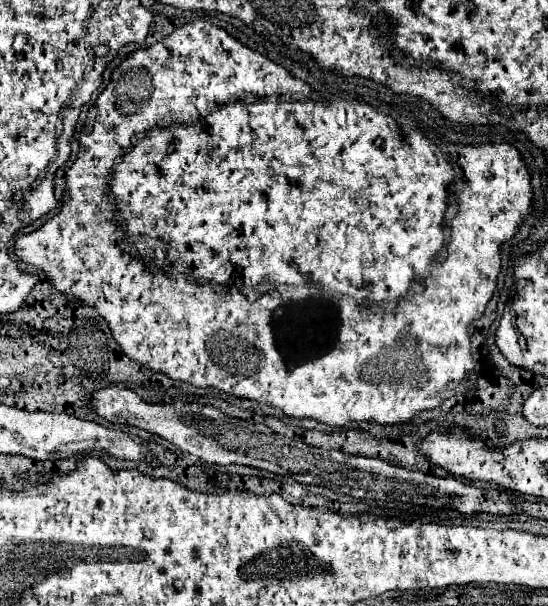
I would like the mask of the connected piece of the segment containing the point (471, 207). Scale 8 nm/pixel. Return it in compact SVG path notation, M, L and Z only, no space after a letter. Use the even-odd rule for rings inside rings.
M200 19L200 21L192 21L192 23L188 23L188 25L182 25L182 27L178 27L178 29L176 29L176 31L174 31L174 33L172 33L172 35L168 35L168 37L164 37L164 39L162 39L162 41L160 41L160 43L156 43L156 45L152 45L152 47L146 47L146 49L138 49L138 51L134 51L134 53L130 53L130 55L128 55L128 59L126 59L126 61L122 61L122 63L120 63L120 67L116 67L116 69L114 69L114 71L112 71L112 81L110 81L110 85L108 85L108 87L106 87L106 89L104 89L104 91L102 91L102 93L100 93L100 95L98 95L98 99L96 99L96 101L94 101L94 105L92 105L92 107L90 107L90 111L88 111L88 117L86 117L86 121L84 121L84 127L82 127L82 131L80 131L80 137L78 137L78 141L80 141L80 155L78 155L78 159L76 159L76 161L74 161L74 165L72 165L72 167L70 167L70 169L68 169L68 171L66 171L66 181L68 181L68 187L66 187L66 193L64 193L64 205L62 205L62 209L60 209L60 213L58 213L58 215L54 215L54 217L52 217L52 219L48 219L48 221L46 221L46 223L44 223L44 225L42 225L42 227L40 227L40 229L38 229L38 231L32 231L32 233L30 233L30 235L22 235L22 237L18 237L18 241L16 241L16 255L18 255L18 257L20 257L20 259L22 259L22 261L26 261L26 263L32 263L32 265L34 265L34 267L38 267L38 269L42 269L42 271L44 271L44 273L48 273L48 277L50 277L50 281L52 281L52 285L54 285L54 287L56 287L56 289L58 289L58 291L64 291L64 293L72 293L72 295L74 295L74 297L76 297L76 299L80 299L80 301L82 301L82 303L86 303L86 305L92 305L92 307L96 307L96 309L98 309L98 313L100 313L100 315L102 315L102 317L104 317L104 319L106 319L106 321L108 321L108 325L110 325L110 331L112 331L112 337L114 337L114 339L116 339L116 343L118 343L118 345L120 345L120 349L122 349L122 351L124 351L124 353L126 353L126 355L128 355L128 357L130 357L130 359L134 359L134 361L138 361L138 363L144 363L144 365L148 365L148 367L150 367L150 369L152 369L152 371L162 371L162 373L166 373L166 375L168 375L168 377L172 377L172 379L180 379L180 381L188 381L188 383L192 383L192 385L196 385L196 387L216 387L216 389L220 389L220 391L224 391L224 393L228 393L228 395L234 395L234 397L248 397L248 399L254 399L254 401L260 401L260 403L268 403L268 405L274 405L274 407L278 407L278 409L282 409L282 411L284 411L284 413L286 413L286 415L290 415L290 417L314 417L314 419L320 419L320 421L324 421L324 423L326 423L326 425L332 425L332 427L342 427L342 425L346 425L346 423L348 423L348 421L356 421L356 423L360 423L360 421L370 421L370 419L372 419L372 421L376 421L376 423L386 423L386 425L390 425L390 423L404 423L404 421L410 421L410 419L412 419L412 417L414 417L414 415L418 415L418 413L422 413L422 411L426 411L426 409L434 409L434 407L438 407L438 405L440 405L440 403L442 403L442 401L444 401L444 399L448 399L448 397L452 397L452 395L456 395L456 393L466 393L466 391L468 391L468 389L472 389L472 387L476 387L476 381L474 381L474 363L472 363L472 357L470 357L470 337L468 337L468 325L470 325L470 323L472 323L472 321L476 321L476 319L480 319L480 317L482 317L482 313L484 313L484 309L486 309L486 303L488 303L488 301L490 301L490 297L492 297L492 293L494 293L494 287L496 287L496 275L498 275L498 271L500 271L500 243L504 243L504 241L508 241L508 239L510 239L510 237L512 237L512 235L514 235L514 233L516 233L516 229L518 229L518 225L520 225L520 221L522 221L522 217L526 217L526 215L528 215L528 211L530 211L530 203L532 203L532 187L530 187L530 173L528 173L528 169L526 169L526 165L524 165L524 163L522 163L522 159L520 159L520 153L518 153L518 151L516 151L516 149L514 149L514 147L512 147L512 145L506 145L506 143L496 143L496 145L478 145L478 147L475 147L475 146L462 146L462 145L454 145L454 144L452 144L452 156L453 156L453 157L454 157L454 159L455 159L455 160L456 160L456 165L458 165L458 167L460 167L460 171L462 171L462 175L464 175L464 191L460 191L460 193L458 193L458 211L456 211L456 215L454 215L454 219L450 219L450 221L448 221L448 225L450 225L450 231L452 231L452 233L450 233L450 243L448 243L448 247L446 247L446 251L448 251L448 253L446 253L446 255L444 255L444 257L440 257L440 259L436 259L436 255L440 255L440 253L442 253L442 247L444 247L444 241L446 241L446 235L444 235L444 231L442 231L442 227L440 227L440 225L442 225L442 221L444 221L444 209L446 209L446 205L448 205L448 195L450 195L450 191L448 191L448 187L450 187L450 183L452 183L452 181L454 181L454 175L456 175L456 173L454 173L454 165L452 165L452 161L450 161L450 159L448 159L448 157L446 157L446 155L444 155L444 153L442 153L442 151L438 151L438 147L436 147L436 145L432 145L432 143L430 143L430 141L428 141L428 139L426 139L426 137L424 137L424 135L422 135L422 133L420 133L420 131L418 131L418 129L410 129L410 127L404 127L404 125L400 125L400 123L398 123L398 121L396 121L396 117L394 117L394 115L386 115L386 113L380 113L380 111L378 111L378 109L374 109L374 107L370 107L370 105L368 105L368 103L358 103L358 101L336 101L336 103L334 103L334 105L324 105L324 103L284 103L284 101L258 101L258 103L256 103L256 99L260 99L260 97L278 97L278 99L280 99L280 97L284 97L284 99L292 99L292 101L307 101L307 100L309 100L309 99L310 99L310 98L309 98L309 97L310 97L310 93L312 93L312 91L310 91L310 87L308 87L308 85L306 85L306 83L302 83L302 81L298 81L298 79L292 79L292 77L290 77L290 73L288 73L288 71L286 71L286 69L284 69L284 67L282 67L282 65L276 65L276 63L272 63L272 61L268 61L268 59L266 59L266 57L264 57L264 55L260 55L260 53L256 53L256 51L252 51L252 49L248 49L248 47L246 47L246 45L242 45L242 43L240 43L240 41L236 41L236 39L234 39L234 37L230 37L230 35L228 35L228 33L226 33L226 31L224 31L224 29L220 29L220 27L216 27L216 25L212 25L212 23L208 23L208 21L202 21L202 19ZM192 117L200 117L200 119L198 119L198 121L194 121L194 123L186 123L186 125L178 125L178 127L170 127L170 129L164 129L164 131L152 131L152 133L150 133L150 135L148 135L148 137L144 137L144 139L142 139L142 141L140 141L140 137L142 137L142 133L146 133L146 131L150 131L150 129L154 129L154 127L158 127L158 125L162 125L162 123L164 123L164 121L166 121L166 123L176 123L176 121L192 121ZM368 163L376 163L376 171L374 171L374 169L372 169L372 167L370 167L370 165L368 165ZM110 183L112 183L112 193L114 193L114 195L116 195L116 211L118 211L118 215L116 215L116 221L122 221L122 225L124 225L124 227L122 227L122 225L116 225L116 223L114 223L114 203L112 203L112 199L110 199ZM124 229L126 229L126 239L128 239L128 245L130 245L130 247L132 247L132 249L134 249L134 251L136 251L136 253L140 253L140 255L142 255L142 257L144 257L144 259L146 259L146 261L150 261L150 263L154 263L154 265L160 265L160 249L166 249L166 259L168 259L168 261L170 261L170 265L172 265L172 269L174 269L174 271L176 271L176 273L182 273L182 275L186 275L186 277L176 277L176 275L170 275L170 273L168 273L168 271L164 271L164 269L156 269L156 267L148 267L148 263L146 263L146 261L144 261L144 259L140 259L140 257L136 257L136 255L130 255L130 253L128 253L128 251L126 251L126 249L124 249L124 243L126 243L126 241L124 241ZM188 277L194 277L194 279L198 279L198 283L208 283L208 281L210 281L210 283L214 283L214 285L226 285L226 287L224 287L224 289L212 289L212 285L196 285L196 281L188 281ZM230 281L238 281L238 283L242 283L242 285L246 285L246 287L250 287L250 289L254 289L254 293L248 293L248 291L244 291L244 289L236 289L236 285L228 285L228 283L230 283ZM306 281L314 281L314 285L318 285L318 287L320 287L320 289L332 289L332 291L338 291L338 293L332 293L332 291L320 291L320 289L318 289L318 287L312 287L312 285L308 285L308 283L306 283ZM272 287L276 287L276 289L274 289L274 291L272 291L272 293L262 293L262 295L260 295L260 293L256 293L256 291L264 291L264 289L272 289ZM342 293L348 293L348 295L352 295L352 297L356 297L356 299L358 299L358 301L362 301L362 303L380 303L380 305L360 305L360 303L358 303L358 301L356 301L356 299L352 299L352 297L348 297L348 295L342 295ZM180 345L188 345L188 349L204 349L204 353L180 353ZM274 347L276 347L276 349L280 349L280 353L268 353L268 351L270 351L270 349L274 349Z

